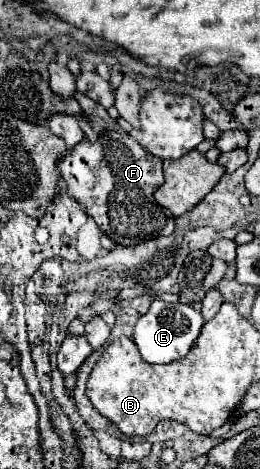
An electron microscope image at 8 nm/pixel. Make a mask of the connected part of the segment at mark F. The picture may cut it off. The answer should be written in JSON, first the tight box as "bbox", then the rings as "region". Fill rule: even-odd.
{"bbox":[59,131,175,247],"region":[[[103,131],[95,143],[83,139],[59,161],[67,193],[83,211],[93,217],[97,227],[117,245],[131,247],[153,237],[171,235],[175,219],[157,205],[153,193],[163,183],[161,159],[149,155],[133,135],[125,131]]]}

